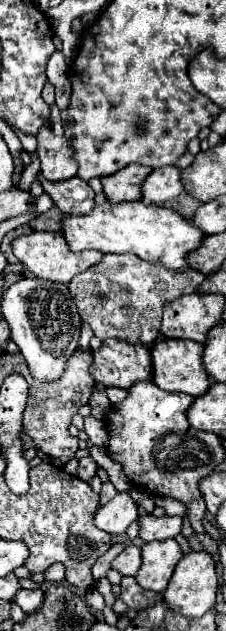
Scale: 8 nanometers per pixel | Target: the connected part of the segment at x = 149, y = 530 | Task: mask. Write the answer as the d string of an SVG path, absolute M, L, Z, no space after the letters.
M143 514L139 516L139 536L143 542L153 542L153 540L167 540L175 538L181 532L181 518L179 516L153 516L153 514Z

